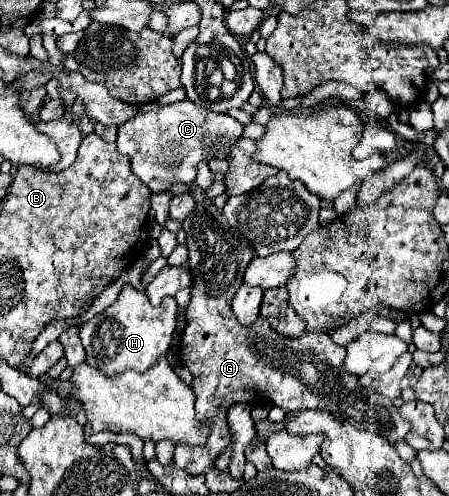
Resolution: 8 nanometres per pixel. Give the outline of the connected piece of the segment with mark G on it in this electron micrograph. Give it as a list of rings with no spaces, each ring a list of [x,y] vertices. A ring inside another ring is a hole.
[[[196,206],[194,212],[182,222],[182,230],[186,232],[186,248],[188,248],[188,264],[192,272],[192,300],[186,308],[186,328],[182,332],[182,342],[180,342],[180,356],[182,364],[190,370],[192,384],[190,388],[194,390],[196,396],[196,416],[200,416],[202,422],[210,422],[210,436],[206,438],[206,444],[202,448],[190,448],[186,444],[176,444],[184,446],[184,450],[174,450],[174,464],[184,468],[190,474],[206,474],[212,470],[216,458],[224,452],[224,448],[230,444],[230,432],[226,424],[226,412],[230,406],[238,402],[248,402],[248,404],[258,404],[258,402],[268,402],[274,406],[280,406],[284,412],[298,412],[298,410],[320,410],[328,412],[338,420],[352,422],[356,428],[362,430],[372,430],[380,432],[390,444],[396,440],[404,440],[410,424],[404,420],[398,412],[398,408],[384,396],[376,394],[374,390],[366,390],[358,384],[358,376],[350,376],[342,368],[342,360],[346,356],[346,350],[342,346],[336,346],[330,336],[322,332],[308,332],[298,338],[286,338],[278,334],[276,330],[270,328],[266,318],[258,318],[252,326],[242,326],[236,322],[232,314],[232,298],[236,290],[242,286],[244,270],[252,260],[252,250],[246,240],[240,236],[230,234],[224,230],[214,216],[204,210],[202,206]]]

